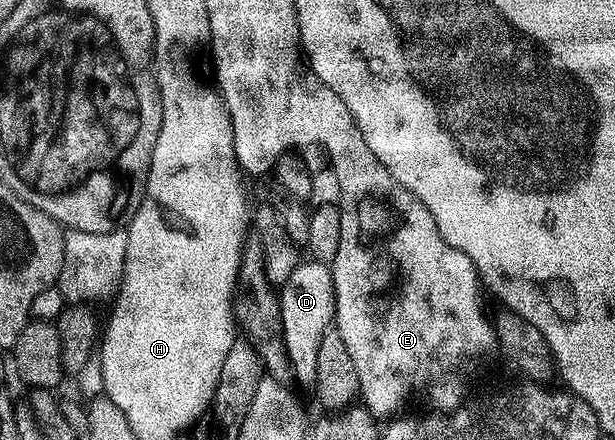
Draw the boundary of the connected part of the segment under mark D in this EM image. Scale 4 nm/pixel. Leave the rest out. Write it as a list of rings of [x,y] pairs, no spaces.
[[[301,261],[298,268],[280,288],[283,339],[290,356],[295,381],[308,387],[315,385],[319,345],[327,330],[331,329],[336,314],[336,284],[333,269],[325,262]]]

